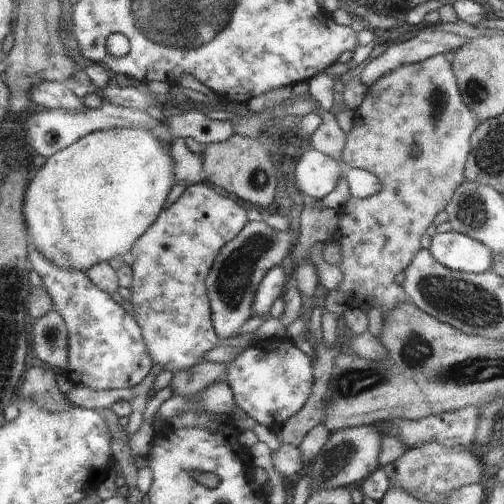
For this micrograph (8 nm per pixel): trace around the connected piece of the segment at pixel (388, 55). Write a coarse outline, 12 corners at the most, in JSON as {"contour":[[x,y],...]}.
{"contour":[[426,26],[368,60],[368,88],[400,66],[457,51],[468,39]]}

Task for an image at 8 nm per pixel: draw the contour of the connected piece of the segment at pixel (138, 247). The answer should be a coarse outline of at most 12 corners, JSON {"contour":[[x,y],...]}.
{"contour":[[204,182],[132,247],[130,302],[155,364],[220,340],[207,274],[247,226]]}

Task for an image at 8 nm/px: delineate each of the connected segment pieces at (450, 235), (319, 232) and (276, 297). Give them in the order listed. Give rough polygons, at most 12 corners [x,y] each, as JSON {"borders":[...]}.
{"borders":[[[455,230],[436,233],[428,250],[458,272],[486,272],[491,248]],[[304,199],[299,239],[291,252],[297,266],[311,262],[312,246],[332,235],[322,226],[338,222],[337,211]],[[266,273],[254,294],[252,317],[266,318],[280,305],[287,276]]]}

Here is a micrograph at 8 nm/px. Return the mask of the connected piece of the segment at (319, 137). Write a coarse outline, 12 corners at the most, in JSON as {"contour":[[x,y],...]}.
{"contour":[[316,104],[322,123],[311,135],[316,152],[343,164],[347,134],[330,110]]}

